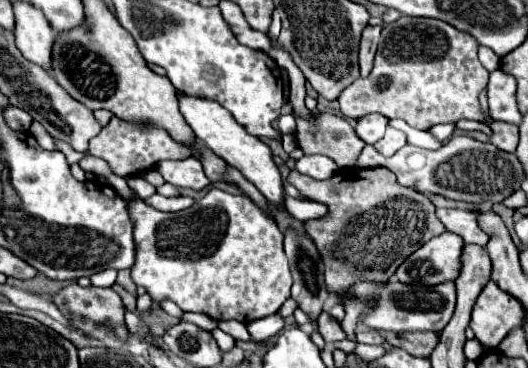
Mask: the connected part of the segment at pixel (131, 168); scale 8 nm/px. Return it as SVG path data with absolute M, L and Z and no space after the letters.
M111 117L109 125L101 129L97 137L89 141L88 152L95 157L101 157L109 163L109 169L115 175L137 175L141 171L151 169L155 163L163 159L187 159L189 151L183 145L177 145L165 129L161 127L141 127L127 121L121 121L119 117Z

